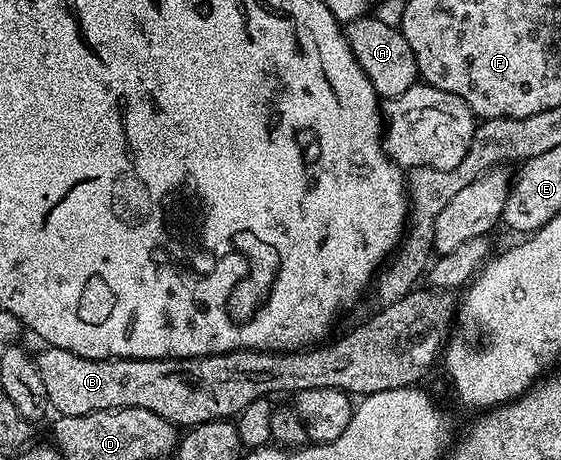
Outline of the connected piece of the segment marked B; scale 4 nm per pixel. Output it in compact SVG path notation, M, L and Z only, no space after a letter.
M436 288L414 289L412 294L403 296L399 300L390 302L380 307L374 318L366 320L362 326L354 328L350 334L345 334L342 338L337 339L331 346L326 345L324 348L309 348L304 352L270 352L267 350L232 350L226 354L212 354L206 358L84 358L75 352L67 352L58 346L49 346L40 355L36 355L35 361L39 370L39 376L43 376L43 384L47 384L47 396L49 397L49 405L58 415L66 414L67 416L87 416L91 412L103 412L104 410L122 410L123 408L147 408L147 412L155 412L155 416L163 416L163 420L172 422L178 428L188 428L190 426L198 426L204 422L219 422L222 420L236 419L243 408L247 408L247 404L251 404L251 400L259 400L266 396L274 396L273 394L289 394L299 390L310 390L311 388L339 388L345 391L350 396L364 396L366 394L374 394L375 392L387 392L395 388L403 388L404 386L418 385L422 380L421 377L432 368L433 365L438 365L439 359L443 354L443 347L451 333L451 327L455 322L455 298L452 293Z

